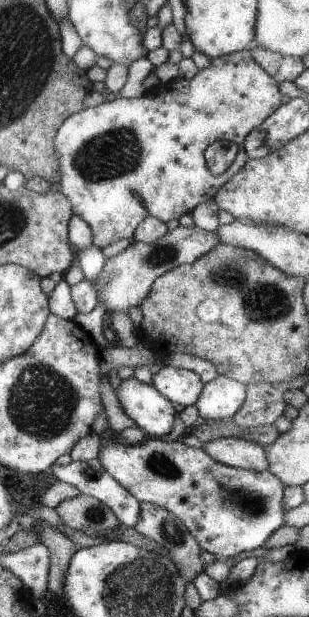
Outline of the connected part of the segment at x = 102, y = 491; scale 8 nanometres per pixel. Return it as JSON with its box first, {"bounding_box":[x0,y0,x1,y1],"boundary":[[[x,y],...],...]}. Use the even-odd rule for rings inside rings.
{"bounding_box":[48,458,140,527],"boundary":[[[97,458],[82,462],[74,461],[68,463],[68,465],[52,464],[48,471],[52,473],[57,481],[74,486],[80,494],[88,495],[88,497],[103,502],[116,515],[116,518],[119,519],[120,525],[125,527],[133,527],[136,525],[138,513],[140,513],[140,502],[104,471]]]}

